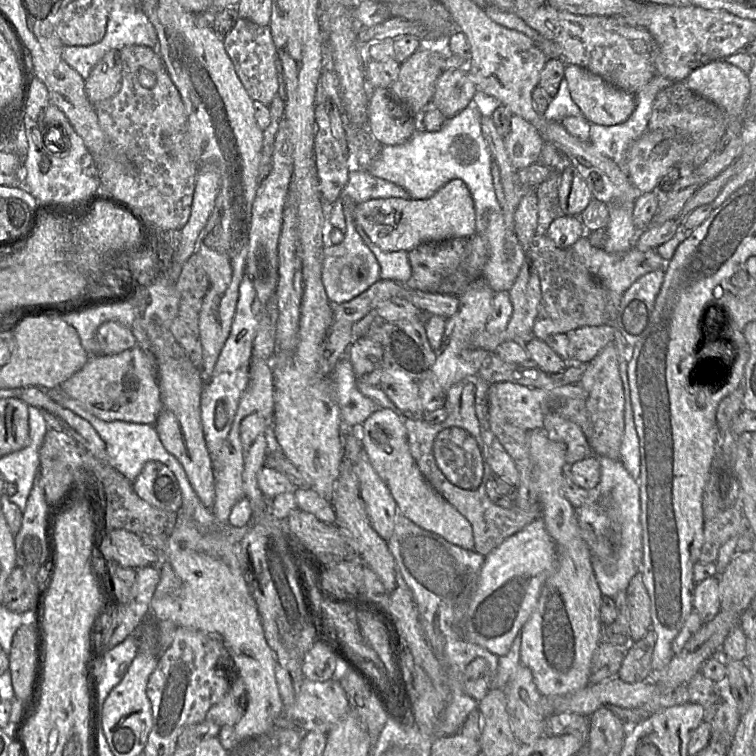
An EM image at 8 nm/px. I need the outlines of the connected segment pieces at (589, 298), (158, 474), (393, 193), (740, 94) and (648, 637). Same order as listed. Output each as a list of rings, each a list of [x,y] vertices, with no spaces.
[[[536,234],[524,251],[526,259],[539,276],[541,287],[541,299],[531,336],[544,341],[552,334],[568,334],[584,326],[610,324],[607,310],[609,294],[574,251],[557,247],[546,234]]]
[[[148,461],[133,482],[137,495],[150,505],[170,512],[182,507],[182,493],[173,472],[163,463]]]
[[[352,169],[341,196],[355,205],[375,198],[412,199],[402,187],[387,180],[375,177],[368,170]]]
[[[723,60],[696,68],[685,82],[692,91],[721,108],[729,118],[744,112],[751,90],[748,75]]]
[[[650,629],[642,639],[630,643],[618,672],[621,680],[628,683],[649,680],[656,640],[656,633]]]

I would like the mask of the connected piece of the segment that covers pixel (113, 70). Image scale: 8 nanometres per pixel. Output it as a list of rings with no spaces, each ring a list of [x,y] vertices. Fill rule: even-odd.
[[[111,50],[95,65],[85,80],[85,91],[91,104],[95,105],[114,96],[120,87],[120,51]]]

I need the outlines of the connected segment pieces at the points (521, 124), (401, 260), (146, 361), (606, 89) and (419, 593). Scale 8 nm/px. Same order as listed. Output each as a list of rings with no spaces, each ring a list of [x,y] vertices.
[[[512,115],[511,130],[503,139],[509,160],[517,171],[538,161],[544,141],[538,130],[521,116]]]
[[[355,220],[356,228],[364,243],[375,255],[380,266],[380,278],[406,282],[410,279],[412,270],[408,259],[408,252],[385,252],[375,245],[363,227]]]
[[[138,344],[119,354],[89,356],[86,364],[59,388],[104,421],[153,425],[161,410],[155,356]]]
[[[567,64],[564,78],[568,82],[571,98],[589,123],[605,126],[616,125],[624,122],[635,109],[635,94],[619,89],[584,67],[576,64]]]
[[[399,511],[395,514],[394,530],[387,546],[413,594],[425,638],[442,663],[447,681],[449,677],[454,677],[454,673],[462,676],[469,662],[480,657],[488,665],[490,688],[503,690],[520,665],[521,632],[508,653],[500,657],[463,636],[463,619],[476,591],[485,557],[475,550],[463,549],[424,530]]]

